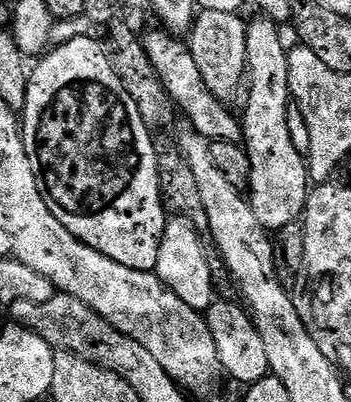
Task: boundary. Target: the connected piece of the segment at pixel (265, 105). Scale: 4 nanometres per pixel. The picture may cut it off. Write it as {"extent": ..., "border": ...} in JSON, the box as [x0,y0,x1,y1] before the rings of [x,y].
{"extent":[243,19,311,231],"border":[[[268,19],[250,20],[247,25],[247,81],[253,84],[249,89],[249,98],[245,101],[243,116],[243,144],[251,159],[251,179],[247,190],[247,200],[255,211],[255,219],[266,231],[276,231],[291,223],[301,221],[305,204],[309,201],[311,182],[306,158],[291,143],[291,131],[287,131],[287,119],[291,108],[289,96],[289,50],[279,40],[278,24]]]}

